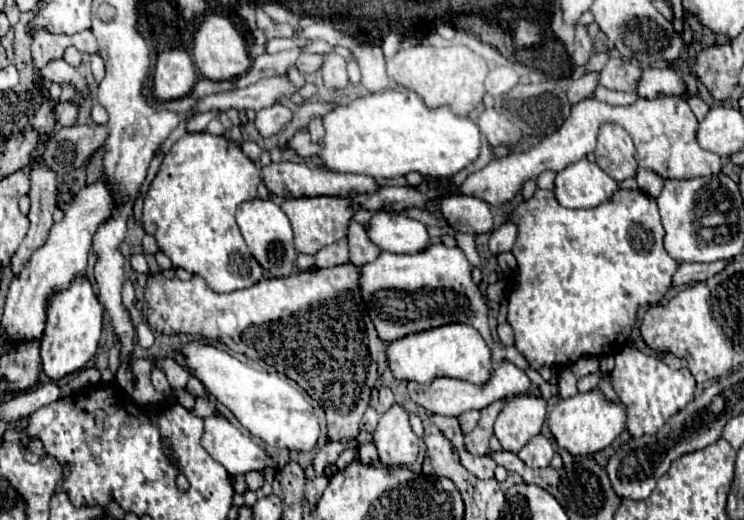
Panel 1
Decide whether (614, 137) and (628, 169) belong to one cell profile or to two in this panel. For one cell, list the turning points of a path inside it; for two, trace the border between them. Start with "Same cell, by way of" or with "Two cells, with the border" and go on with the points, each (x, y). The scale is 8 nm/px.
Same cell, by way of (627, 155)

